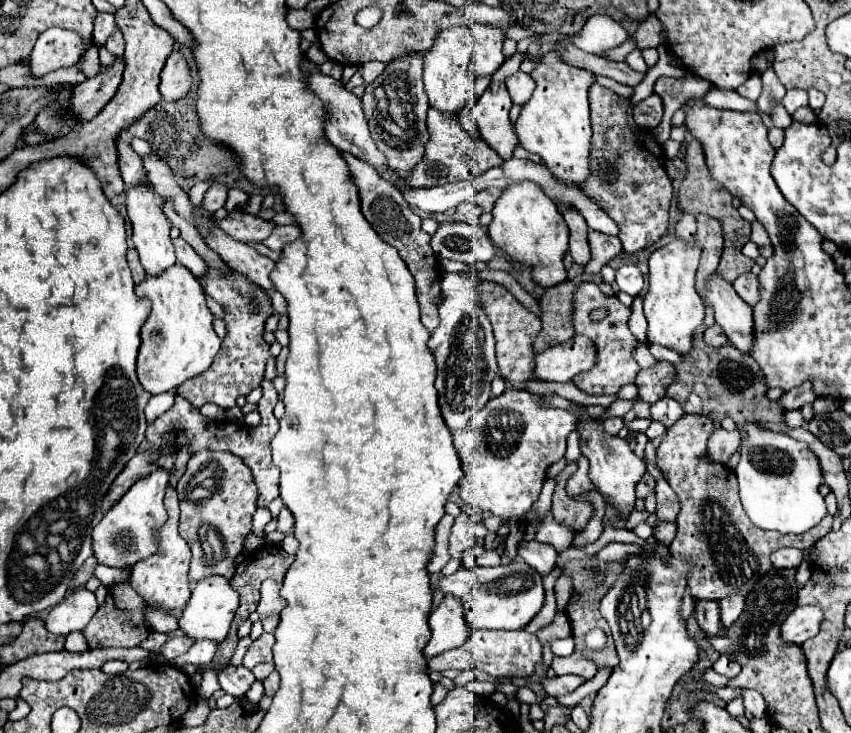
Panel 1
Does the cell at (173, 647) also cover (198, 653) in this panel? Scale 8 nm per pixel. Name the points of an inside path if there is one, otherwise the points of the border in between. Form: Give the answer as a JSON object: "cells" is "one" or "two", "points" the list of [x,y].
{"cells":"two","points":[[170,661],[173,660],[173,658],[176,658],[177,656],[180,656],[181,654],[187,652],[187,650],[191,648],[194,642]]}

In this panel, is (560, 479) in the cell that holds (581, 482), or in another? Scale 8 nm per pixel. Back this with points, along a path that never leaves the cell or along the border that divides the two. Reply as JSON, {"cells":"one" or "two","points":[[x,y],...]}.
{"cells":"two","points":[[574,498],[571,498],[566,493],[565,486],[567,480],[577,471],[577,462]]}

